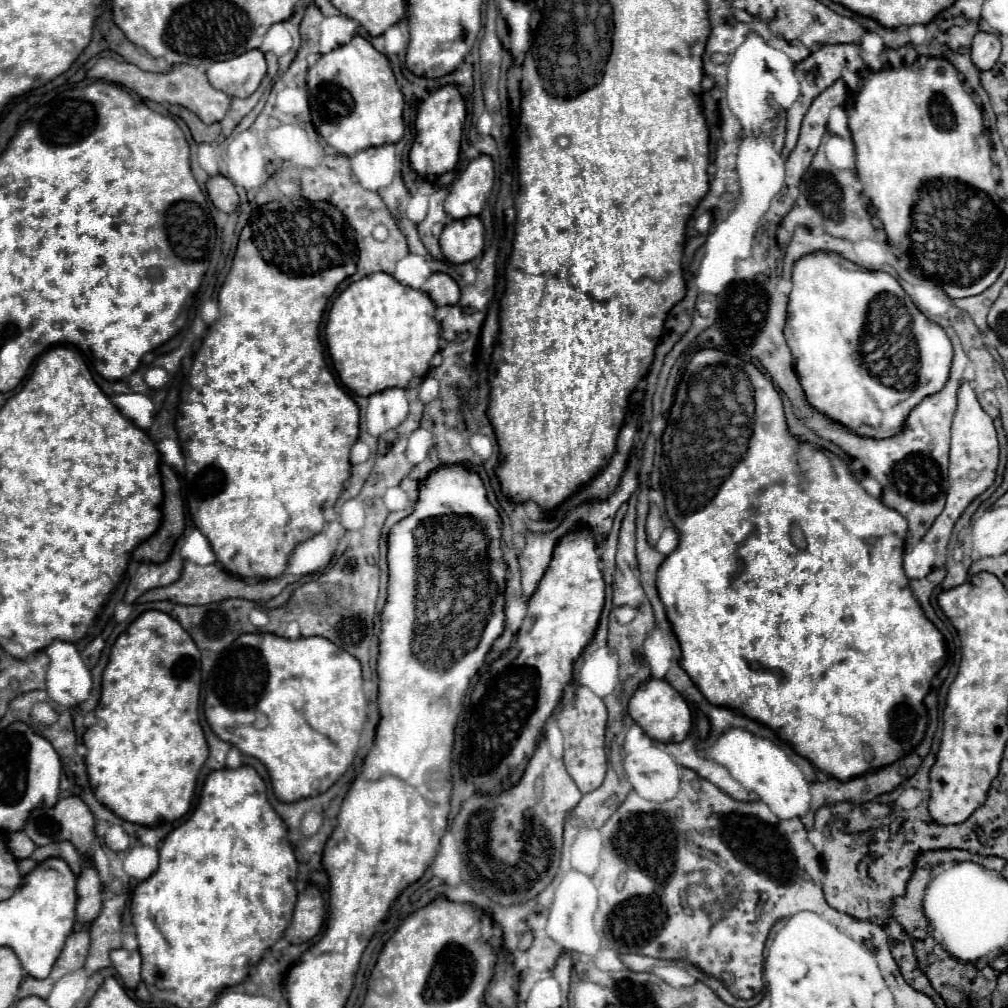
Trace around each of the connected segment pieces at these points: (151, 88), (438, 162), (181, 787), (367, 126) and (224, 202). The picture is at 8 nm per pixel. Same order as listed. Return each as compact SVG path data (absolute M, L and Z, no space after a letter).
M98 59L96 65L86 75L92 81L116 83L116 85L128 89L128 91L134 91L142 99L150 99L150 101L156 101L156 103L166 103L168 101L172 105L182 105L182 107L190 109L194 115L198 115L208 125L216 123L216 121L222 121L222 117L230 109L230 97L224 95L222 91L214 89L208 83L206 73L198 71L192 65L186 65L186 69L178 69L178 71L170 71L170 73L148 73L148 71L142 71L142 69L138 69L136 65L130 65L130 63L118 63L114 59Z
M444 85L430 93L416 115L416 139L410 149L410 163L416 173L422 175L442 175L452 171L460 155L462 125L466 121L466 103L456 85Z
M146 611L116 639L102 675L102 699L96 707L96 725L84 735L90 787L100 803L118 817L148 827L176 821L188 813L198 773L208 759L208 743L198 721L200 651L176 619L162 611Z
M356 35L350 43L322 55L318 59L318 63L314 67L310 67L308 93L310 93L308 101L310 101L310 111L312 111L312 121L316 125L316 131L328 145L332 145L342 155L350 157L366 147L396 143L404 135L404 119L402 119L404 95L396 83L390 63L388 63L386 55L376 51L370 45L370 41L360 35Z
M224 175L210 177L206 183L206 191L208 191L208 197L212 199L212 203L220 211L232 213L238 207L238 193L236 193L232 181L226 179Z

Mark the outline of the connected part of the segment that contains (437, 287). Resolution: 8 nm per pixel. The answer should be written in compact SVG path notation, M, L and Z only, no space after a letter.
M432 273L422 285L422 291L426 291L436 305L454 305L460 299L458 283L446 273Z

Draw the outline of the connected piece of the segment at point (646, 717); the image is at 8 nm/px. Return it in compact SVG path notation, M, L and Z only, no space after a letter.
M650 679L648 683L636 689L636 693L628 703L628 713L650 739L660 743L680 743L688 737L692 727L692 713L686 701L680 697L678 691L674 691L666 681L660 681L660 679Z

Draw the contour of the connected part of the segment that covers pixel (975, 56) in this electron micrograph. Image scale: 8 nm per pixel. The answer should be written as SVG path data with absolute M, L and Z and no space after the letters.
M976 33L972 43L972 61L978 71L990 71L1000 55L1000 39L992 33Z

